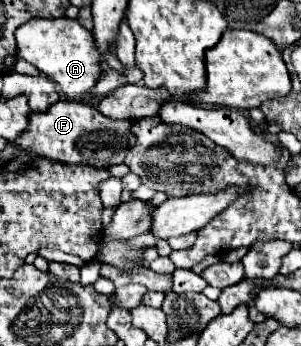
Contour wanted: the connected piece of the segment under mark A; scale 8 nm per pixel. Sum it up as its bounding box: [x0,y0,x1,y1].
[17,16,101,100]

